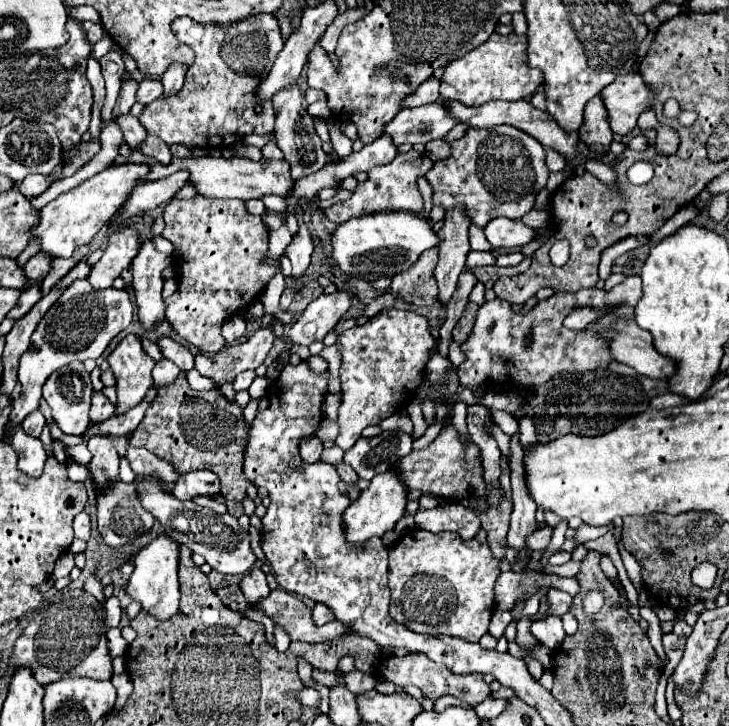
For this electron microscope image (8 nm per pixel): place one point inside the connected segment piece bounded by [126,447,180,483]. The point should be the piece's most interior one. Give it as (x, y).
(141, 461)

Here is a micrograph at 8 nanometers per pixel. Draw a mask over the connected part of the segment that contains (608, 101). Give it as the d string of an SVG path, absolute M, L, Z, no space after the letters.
M642 73L618 75L616 81L602 89L602 101L610 115L610 127L618 135L626 135L636 127L640 113L652 109L654 89L646 85Z

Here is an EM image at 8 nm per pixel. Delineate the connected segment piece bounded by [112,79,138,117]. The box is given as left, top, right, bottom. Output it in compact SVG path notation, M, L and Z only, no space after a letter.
M134 79L122 83L122 89L120 89L120 95L118 95L116 107L112 111L112 117L120 117L120 115L130 113L130 107L136 103L136 89L138 89L138 83Z

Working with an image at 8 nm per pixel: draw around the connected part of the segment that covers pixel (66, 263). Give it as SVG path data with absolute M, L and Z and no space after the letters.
M74 253L70 259L60 259L60 257L56 257L56 259L52 259L52 269L50 269L50 273L46 275L46 279L42 281L42 295L46 295L46 293L50 293L50 289L78 263L78 261L82 261L82 253Z

